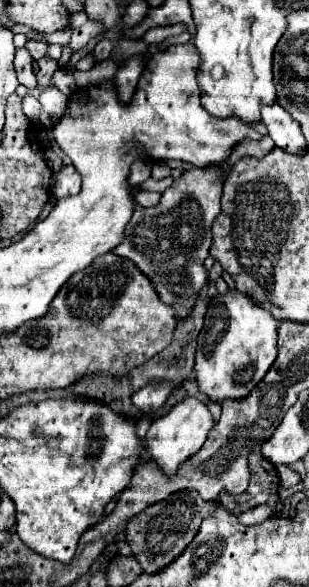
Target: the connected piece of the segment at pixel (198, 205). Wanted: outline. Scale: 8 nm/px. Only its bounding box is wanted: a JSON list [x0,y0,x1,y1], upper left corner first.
[114,135,274,319]

